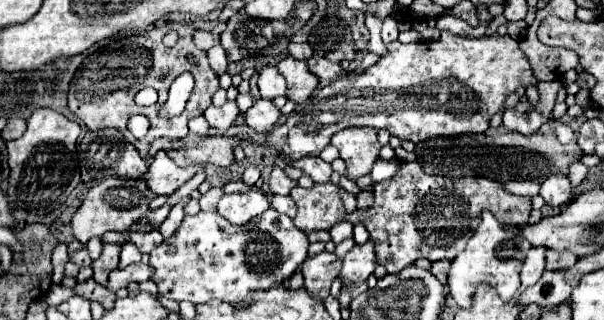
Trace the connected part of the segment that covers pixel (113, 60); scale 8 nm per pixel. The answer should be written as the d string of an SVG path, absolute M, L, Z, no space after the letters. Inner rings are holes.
M170 22L170 24L162 26L162 28L154 28L154 30L144 32L144 34L124 36L124 38L118 36L108 46L92 52L90 56L84 58L82 66L78 68L78 72L74 74L74 78L70 82L68 108L88 126L88 130L96 132L96 130L102 130L106 126L112 126L112 128L120 130L126 140L130 138L130 142L138 148L138 152L142 156L148 152L150 144L160 136L184 138L188 134L188 120L204 114L204 110L210 106L212 94L218 90L218 76L208 66L206 52L202 52L202 50L198 50L194 46L192 34L194 34L194 28L190 24L186 26L186 24ZM168 30L178 32L178 42L176 42L174 48L166 48L164 42L162 42L162 38L166 36ZM188 56L192 56L194 62L190 62ZM182 72L190 72L196 78L196 90L192 92L192 96L190 96L190 100L186 104L186 110L176 118L158 118L158 110L166 102L170 84ZM144 86L152 86L154 90L158 90L158 102L154 106L140 108L140 106L134 104L134 94L138 90L142 90ZM134 114L144 114L150 120L150 130L142 140L132 138L130 130L126 128L128 118L134 116Z

